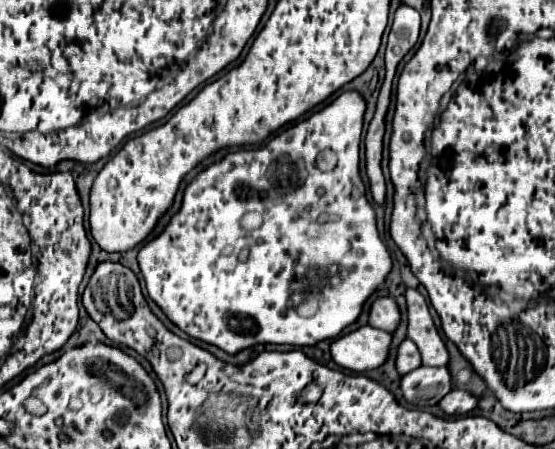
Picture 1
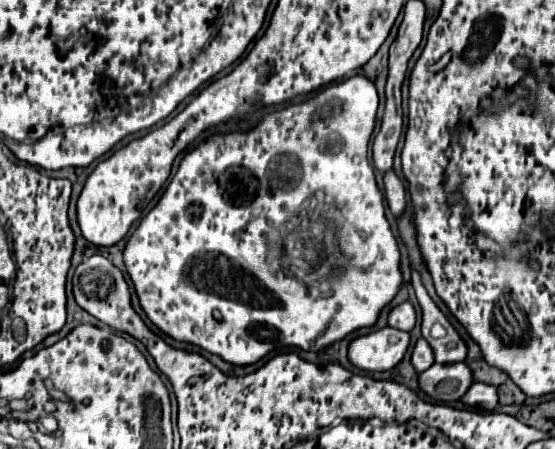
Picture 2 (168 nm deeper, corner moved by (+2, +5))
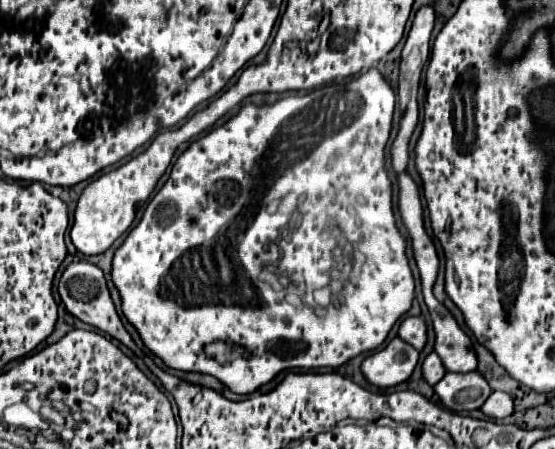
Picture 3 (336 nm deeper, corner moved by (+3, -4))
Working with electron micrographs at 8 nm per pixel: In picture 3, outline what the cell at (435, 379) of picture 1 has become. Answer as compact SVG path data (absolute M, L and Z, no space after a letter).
M447 372L435 386L435 394L439 396L441 404L451 412L471 412L477 410L491 394L491 388L487 386L487 380L483 380L477 372L465 372L455 374Z

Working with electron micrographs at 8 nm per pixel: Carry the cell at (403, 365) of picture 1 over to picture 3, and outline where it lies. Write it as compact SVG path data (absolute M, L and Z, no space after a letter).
M431 352L431 354L425 358L425 362L423 362L423 366L421 366L421 372L423 372L423 378L433 386L435 382L439 382L439 378L443 378L443 374L445 374L447 370L443 368L441 358L439 358L435 352Z

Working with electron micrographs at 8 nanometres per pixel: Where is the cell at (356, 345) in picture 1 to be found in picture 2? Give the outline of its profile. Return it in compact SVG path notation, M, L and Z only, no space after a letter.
M384 327L350 343L350 361L364 371L390 371L398 365L410 345L410 333Z

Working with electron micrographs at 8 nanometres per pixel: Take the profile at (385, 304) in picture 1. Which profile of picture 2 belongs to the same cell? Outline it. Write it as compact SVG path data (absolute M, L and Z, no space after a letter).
M402 303L398 307L394 307L388 315L388 325L402 329L402 331L412 331L416 325L416 311L412 307L412 303Z

